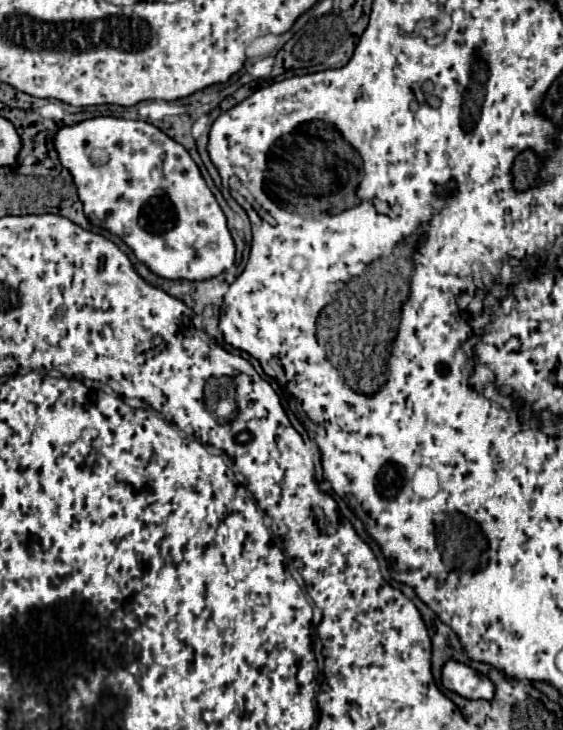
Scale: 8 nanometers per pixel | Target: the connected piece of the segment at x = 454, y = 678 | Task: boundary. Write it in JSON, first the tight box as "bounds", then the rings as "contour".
{"bounds":[442,661,492,699],"contour":[[[446,661],[442,667],[442,685],[466,699],[492,699],[492,681],[460,661]]]}

